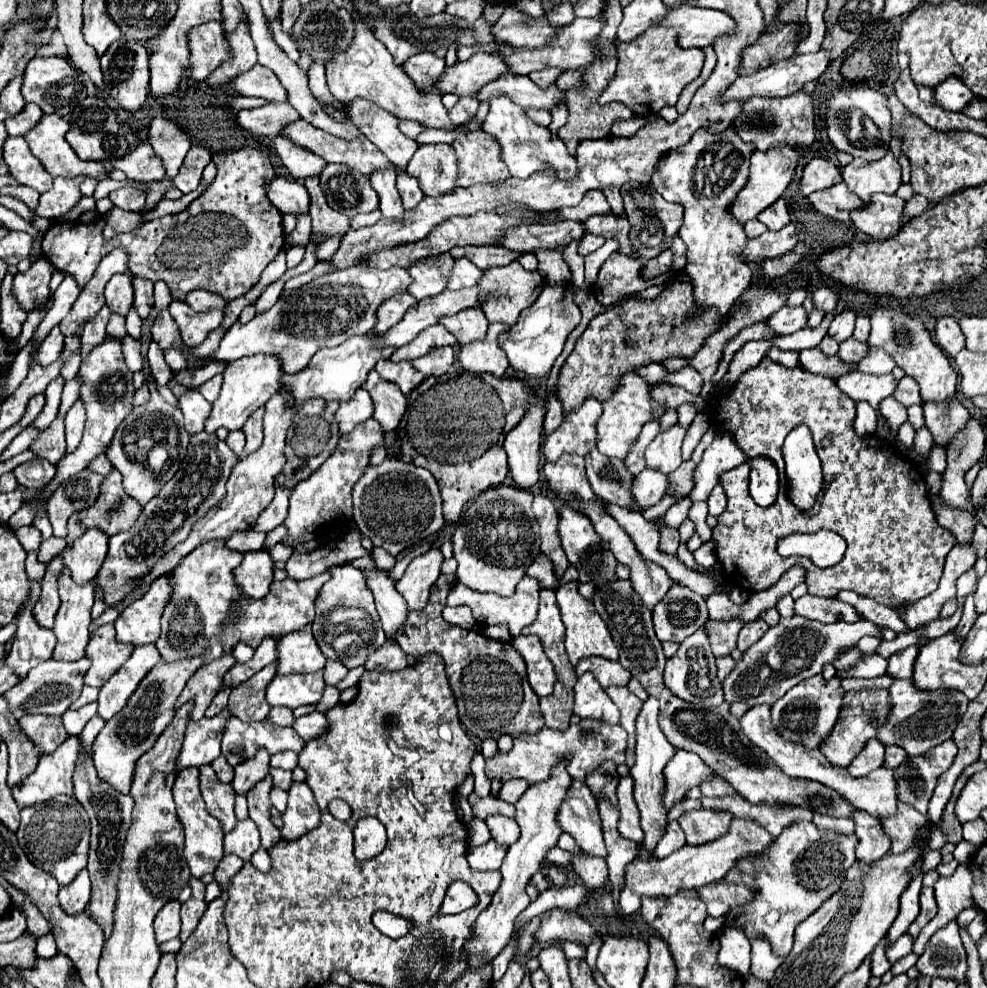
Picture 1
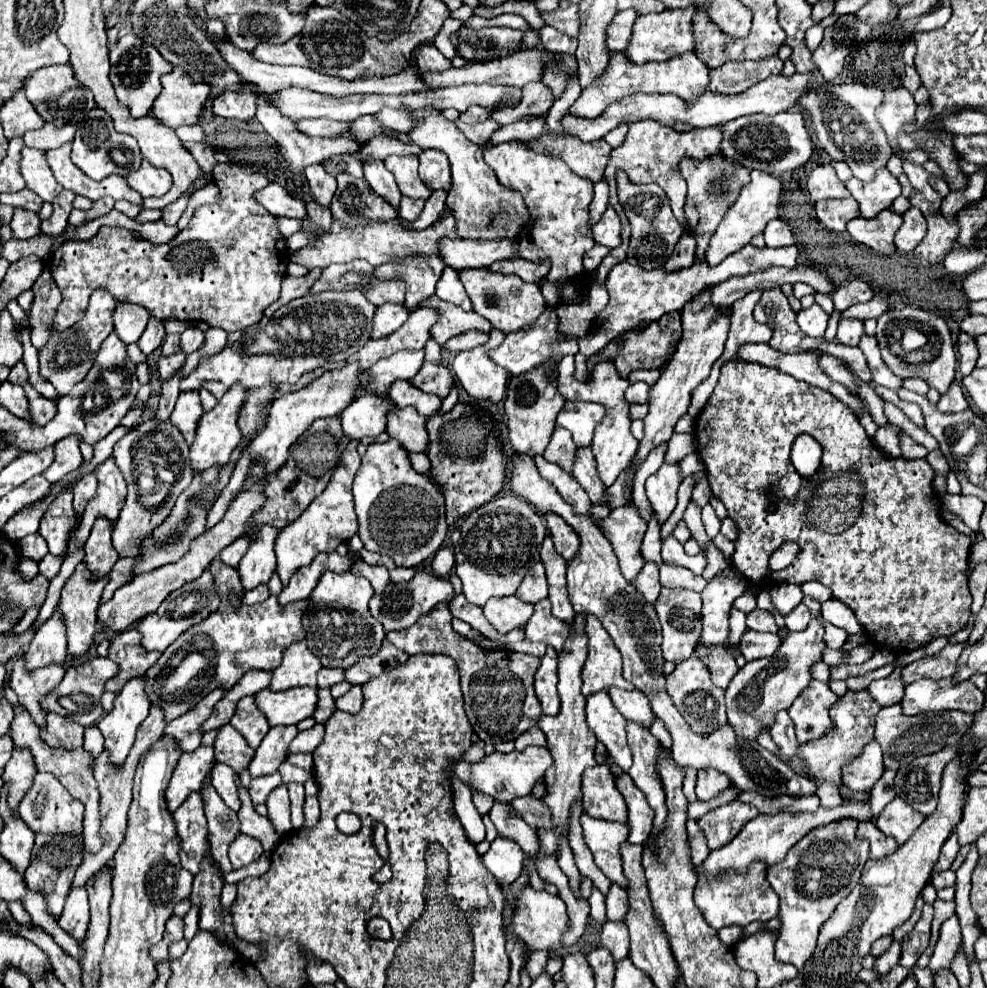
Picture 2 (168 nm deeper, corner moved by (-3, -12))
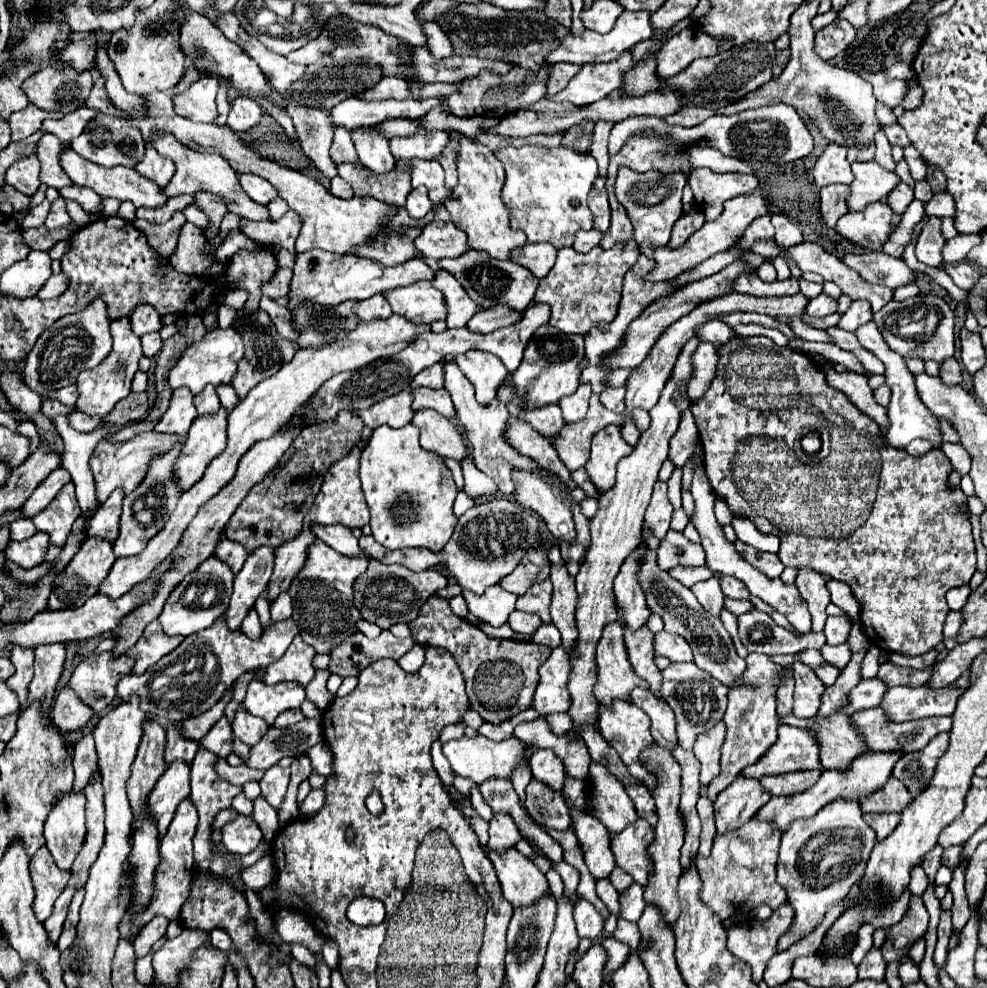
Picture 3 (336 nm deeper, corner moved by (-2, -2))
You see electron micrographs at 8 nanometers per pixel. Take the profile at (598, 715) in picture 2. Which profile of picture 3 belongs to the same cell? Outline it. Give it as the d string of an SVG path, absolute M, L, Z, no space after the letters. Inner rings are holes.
M615 699L615 701L611 701L611 705L599 705L597 727L599 727L599 733L603 735L603 739L619 753L619 757L627 765L629 773L635 779L643 781L651 789L651 777L647 777L647 773L643 773L643 767L639 765L639 749L643 749L643 743L651 745L651 741L653 741L651 733L649 733L649 717L639 707L635 707L633 703Z

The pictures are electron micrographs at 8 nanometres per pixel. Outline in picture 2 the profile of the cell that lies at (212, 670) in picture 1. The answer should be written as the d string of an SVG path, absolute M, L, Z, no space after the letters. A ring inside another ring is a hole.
M222 689L208 693L194 709L190 709L182 717L174 719L172 723L168 723L164 729L164 735L174 737L182 751L194 751L196 747L200 747L200 739L202 739L200 725L210 717L214 705L224 697L224 693L226 691L222 691Z

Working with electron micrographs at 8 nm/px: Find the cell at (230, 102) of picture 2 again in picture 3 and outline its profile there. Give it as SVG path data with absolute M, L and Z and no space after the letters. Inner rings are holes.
M235 97L235 99L231 99L231 111L229 111L227 127L231 131L247 131L261 121L261 115L263 115L263 111L251 99Z

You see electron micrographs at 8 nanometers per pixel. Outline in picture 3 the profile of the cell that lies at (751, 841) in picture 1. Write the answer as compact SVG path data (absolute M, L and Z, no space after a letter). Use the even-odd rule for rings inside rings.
M867 753L867 757L859 757L859 761L855 761L855 765L851 765L851 773L835 773L833 769L825 769L821 773L819 783L815 783L815 787L803 791L803 793L795 793L789 797L771 797L769 803L765 803L755 819L759 821L767 821L777 825L777 829L781 833L787 831L787 827L797 821L797 819L807 819L813 817L815 813L819 813L819 809L823 809L825 805L829 805L835 799L853 799L853 801L861 801L871 797L875 791L879 791L887 779L891 777L891 769L897 763L897 759L901 757L901 753Z

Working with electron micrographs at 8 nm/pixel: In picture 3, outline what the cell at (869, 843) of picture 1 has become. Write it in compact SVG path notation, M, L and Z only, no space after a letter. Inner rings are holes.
M865 813L863 819L867 821L867 825L877 833L877 841L883 841L885 837L889 837L895 827L899 825L899 815L895 813L881 813L881 815L871 815L871 813Z

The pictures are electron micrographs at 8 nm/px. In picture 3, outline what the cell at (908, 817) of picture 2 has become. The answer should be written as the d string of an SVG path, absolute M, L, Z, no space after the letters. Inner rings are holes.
M889 777L887 785L883 785L883 789L875 793L875 797L869 797L867 801L861 801L859 805L863 813L903 813L903 809L911 801L913 797L907 791L907 787L899 779Z

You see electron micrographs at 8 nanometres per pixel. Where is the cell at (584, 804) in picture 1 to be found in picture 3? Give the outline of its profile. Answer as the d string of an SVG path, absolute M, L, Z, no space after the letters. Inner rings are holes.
M637 819L621 833L613 833L609 843L615 857L615 865L629 873L639 885L645 885L647 875L651 873L651 869L647 869L647 853L643 853L647 841L651 841L651 829L653 827L647 821Z

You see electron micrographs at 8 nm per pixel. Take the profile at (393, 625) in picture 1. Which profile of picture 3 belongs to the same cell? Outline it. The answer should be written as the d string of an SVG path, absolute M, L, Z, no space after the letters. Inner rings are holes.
M315 525L315 535L317 539L321 539L323 543L327 543L329 547L333 547L335 551L339 551L341 555L345 557L363 557L367 561L371 561L371 555L365 553L361 547L359 547L359 541L353 537L353 533L343 527L343 525Z

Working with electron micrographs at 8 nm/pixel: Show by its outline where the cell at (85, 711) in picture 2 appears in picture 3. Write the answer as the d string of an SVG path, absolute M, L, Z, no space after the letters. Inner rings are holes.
M109 651L101 655L93 653L75 667L69 687L93 709L93 713L99 713L115 699L115 681L119 681L121 673L129 675L133 663L135 661L127 655L115 657Z

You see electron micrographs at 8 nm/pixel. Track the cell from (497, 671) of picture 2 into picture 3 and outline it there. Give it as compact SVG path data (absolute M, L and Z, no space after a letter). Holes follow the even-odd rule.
M437 595L429 597L423 603L419 615L409 623L409 629L411 637L417 643L441 645L457 659L465 677L471 709L477 711L483 721L499 725L531 707L533 693L539 681L537 669L549 657L549 647L517 639L491 639L469 621L453 615L453 611L449 609L449 601Z

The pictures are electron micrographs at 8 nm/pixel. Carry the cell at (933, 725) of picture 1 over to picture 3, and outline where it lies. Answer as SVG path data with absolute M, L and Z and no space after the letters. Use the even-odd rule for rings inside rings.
M879 705L871 707L871 709L857 711L855 715L851 715L851 721L855 721L855 727L863 733L863 737L867 737L867 745L871 745L871 751L899 751L903 755L923 749L923 745L927 745L927 741L931 741L937 733L943 733L943 731L951 729L951 717L949 715L895 723L887 717L885 709L879 707Z

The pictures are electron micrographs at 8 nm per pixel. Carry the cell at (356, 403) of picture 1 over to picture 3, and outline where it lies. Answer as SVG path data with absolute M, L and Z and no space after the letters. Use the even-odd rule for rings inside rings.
M401 391L393 397L387 397L387 401L379 401L371 405L369 409L357 411L357 415L363 419L363 423L371 429L377 429L381 425L389 427L403 427L411 421L411 393Z

